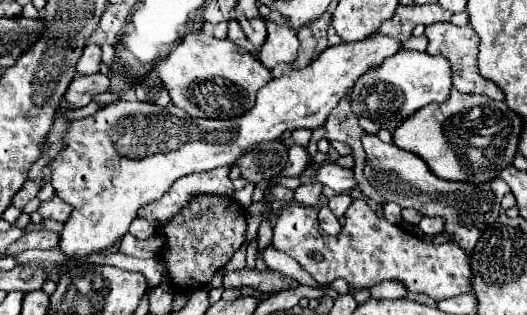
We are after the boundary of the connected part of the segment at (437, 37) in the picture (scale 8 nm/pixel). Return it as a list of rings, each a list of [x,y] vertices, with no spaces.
[[[448,21],[444,23],[434,23],[434,25],[426,25],[424,35],[428,37],[428,47],[426,53],[430,55],[442,55],[452,63],[452,79],[454,79],[454,87],[462,93],[482,93],[488,95],[492,99],[504,99],[502,89],[498,89],[498,85],[492,85],[492,81],[486,81],[480,73],[478,73],[478,65],[476,65],[476,55],[478,55],[478,43],[480,39],[474,35],[474,31],[470,27],[456,27]]]

